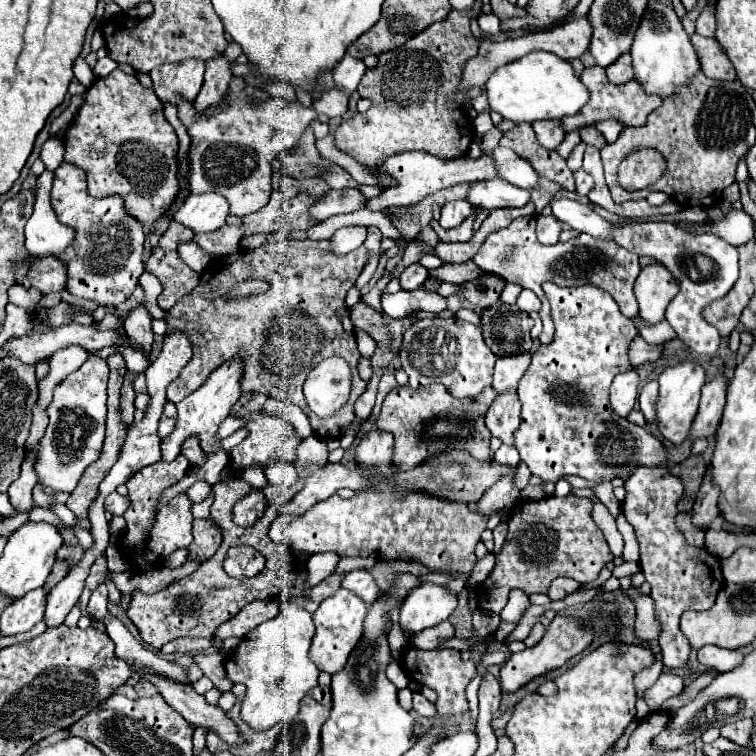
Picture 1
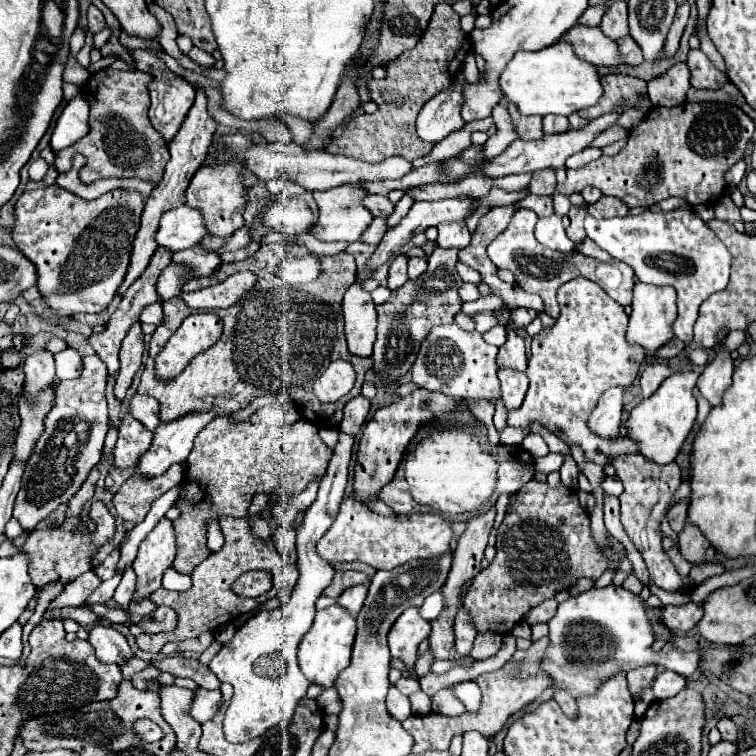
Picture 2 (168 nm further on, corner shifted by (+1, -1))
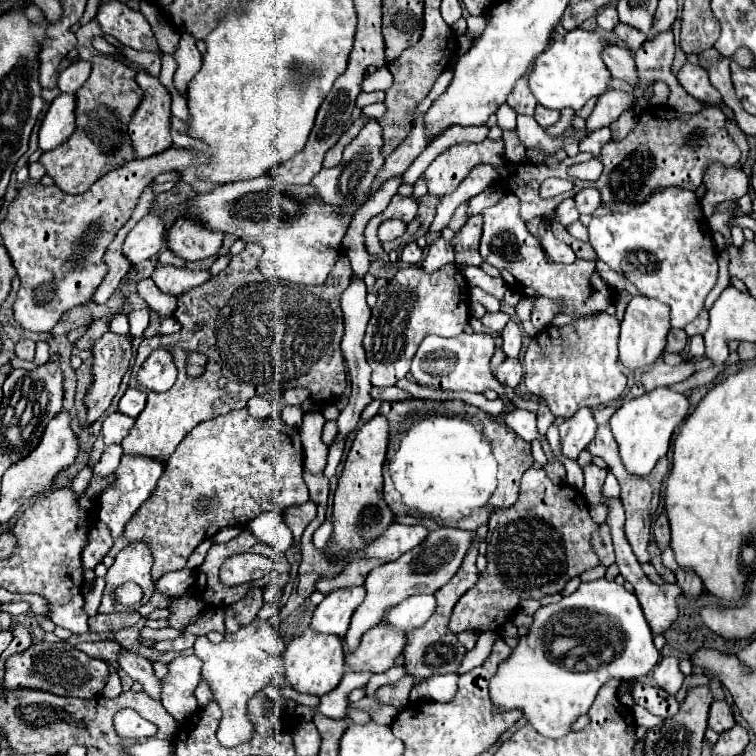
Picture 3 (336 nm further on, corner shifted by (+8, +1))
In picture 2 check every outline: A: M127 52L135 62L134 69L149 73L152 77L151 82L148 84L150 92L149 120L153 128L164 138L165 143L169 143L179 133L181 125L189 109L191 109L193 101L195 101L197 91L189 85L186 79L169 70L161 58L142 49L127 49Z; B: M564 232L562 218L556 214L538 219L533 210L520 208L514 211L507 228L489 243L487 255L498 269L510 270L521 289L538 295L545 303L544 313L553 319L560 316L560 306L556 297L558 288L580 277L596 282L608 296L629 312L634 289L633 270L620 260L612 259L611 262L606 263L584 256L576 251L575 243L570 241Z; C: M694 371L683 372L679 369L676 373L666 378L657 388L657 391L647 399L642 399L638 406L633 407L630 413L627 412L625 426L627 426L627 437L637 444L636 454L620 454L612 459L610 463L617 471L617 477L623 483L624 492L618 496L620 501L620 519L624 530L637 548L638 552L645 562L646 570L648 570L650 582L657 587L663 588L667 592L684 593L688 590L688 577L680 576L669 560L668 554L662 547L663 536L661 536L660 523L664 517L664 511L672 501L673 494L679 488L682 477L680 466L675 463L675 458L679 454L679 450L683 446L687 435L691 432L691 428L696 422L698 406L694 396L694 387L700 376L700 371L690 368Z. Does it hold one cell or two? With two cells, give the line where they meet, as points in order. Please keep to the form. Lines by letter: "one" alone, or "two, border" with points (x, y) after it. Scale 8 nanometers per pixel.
A: one
B: two, border (538, 219), (534, 225), (533, 235), (539, 242), (556, 251), (565, 253), (575, 251)
C: two, border (638, 453), (660, 465), (674, 461)

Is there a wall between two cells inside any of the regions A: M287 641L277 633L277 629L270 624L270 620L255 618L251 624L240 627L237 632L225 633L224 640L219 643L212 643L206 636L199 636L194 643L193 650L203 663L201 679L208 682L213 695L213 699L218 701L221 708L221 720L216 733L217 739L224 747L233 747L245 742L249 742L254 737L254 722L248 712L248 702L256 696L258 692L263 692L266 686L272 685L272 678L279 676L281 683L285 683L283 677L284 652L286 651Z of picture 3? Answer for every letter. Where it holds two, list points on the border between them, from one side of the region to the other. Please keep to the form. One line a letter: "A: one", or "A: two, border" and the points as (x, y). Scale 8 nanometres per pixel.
A: one

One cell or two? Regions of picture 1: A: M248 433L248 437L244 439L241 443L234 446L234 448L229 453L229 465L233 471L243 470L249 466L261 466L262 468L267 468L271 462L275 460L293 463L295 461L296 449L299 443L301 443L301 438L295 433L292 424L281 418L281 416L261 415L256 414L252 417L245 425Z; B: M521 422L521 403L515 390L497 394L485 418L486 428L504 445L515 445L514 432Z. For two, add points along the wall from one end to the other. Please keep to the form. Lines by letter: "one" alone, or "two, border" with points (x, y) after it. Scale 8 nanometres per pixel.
A: one
B: one

